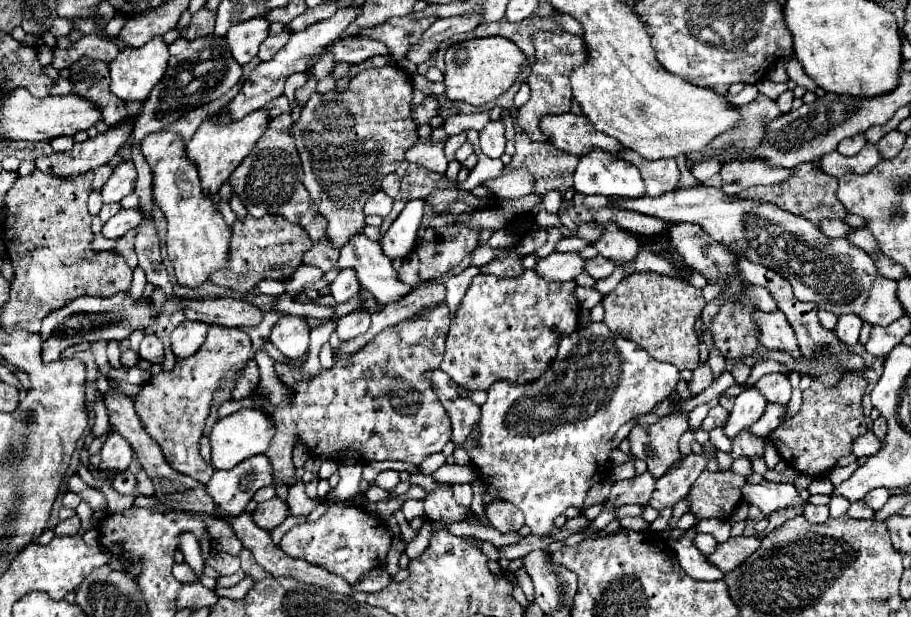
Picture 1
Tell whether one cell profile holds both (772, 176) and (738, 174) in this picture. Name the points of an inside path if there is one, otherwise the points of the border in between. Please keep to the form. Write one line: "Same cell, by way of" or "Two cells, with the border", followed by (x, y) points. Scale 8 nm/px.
Same cell, by way of (755, 174)

